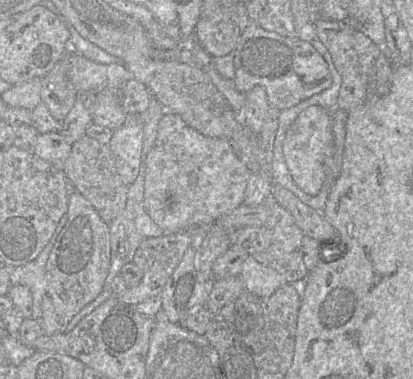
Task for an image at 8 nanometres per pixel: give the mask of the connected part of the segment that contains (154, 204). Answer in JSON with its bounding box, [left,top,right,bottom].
[144,112,250,234]

